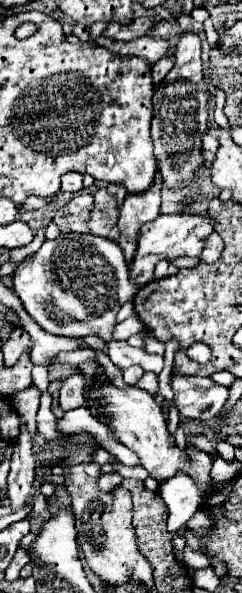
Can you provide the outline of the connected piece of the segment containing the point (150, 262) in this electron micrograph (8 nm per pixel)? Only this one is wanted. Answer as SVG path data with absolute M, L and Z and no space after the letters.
M159 214L153 222L145 224L137 236L137 250L133 256L133 264L129 266L131 280L143 288L153 280L153 272L159 260L175 260L181 256L199 256L203 250L203 240L213 232L213 224L209 216L195 214Z

